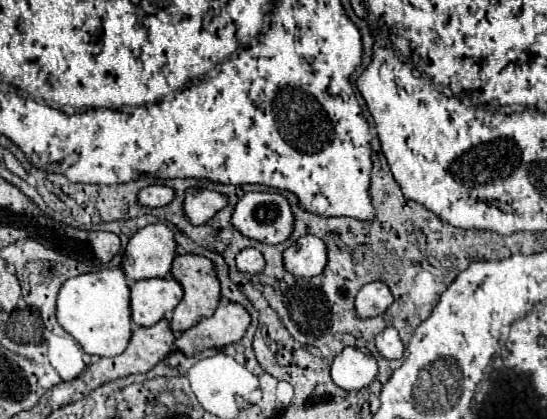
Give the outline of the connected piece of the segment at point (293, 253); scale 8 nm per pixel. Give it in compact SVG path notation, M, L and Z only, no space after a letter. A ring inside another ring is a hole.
M301 236L283 252L283 266L297 278L319 276L327 264L327 248L317 236Z

